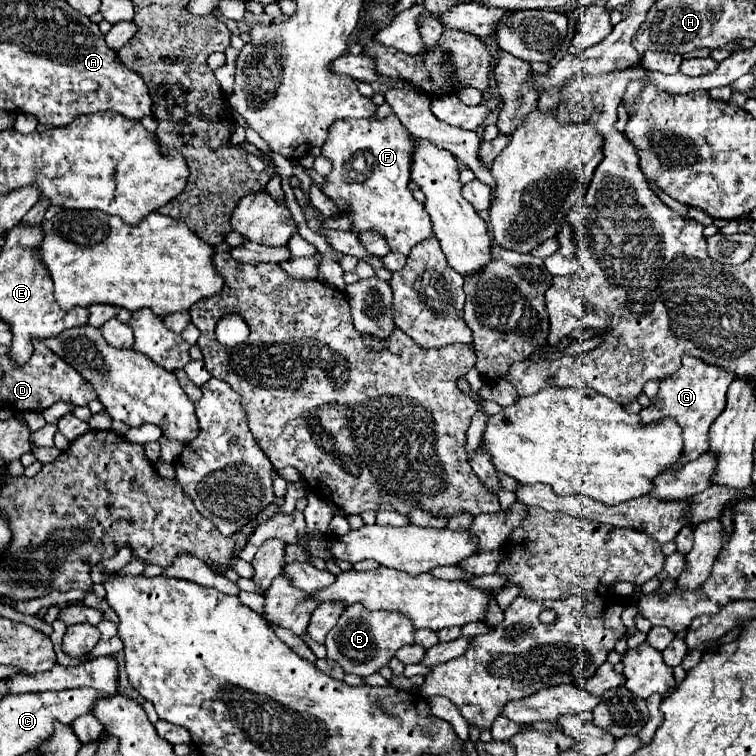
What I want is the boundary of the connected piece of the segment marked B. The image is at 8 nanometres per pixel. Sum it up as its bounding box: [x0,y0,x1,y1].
[326,605,414,677]

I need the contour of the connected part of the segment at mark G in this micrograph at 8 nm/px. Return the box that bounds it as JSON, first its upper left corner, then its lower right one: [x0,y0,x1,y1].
[638,355,736,469]

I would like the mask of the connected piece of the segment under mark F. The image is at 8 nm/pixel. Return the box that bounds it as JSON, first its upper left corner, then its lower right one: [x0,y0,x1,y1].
[322,113,432,255]

